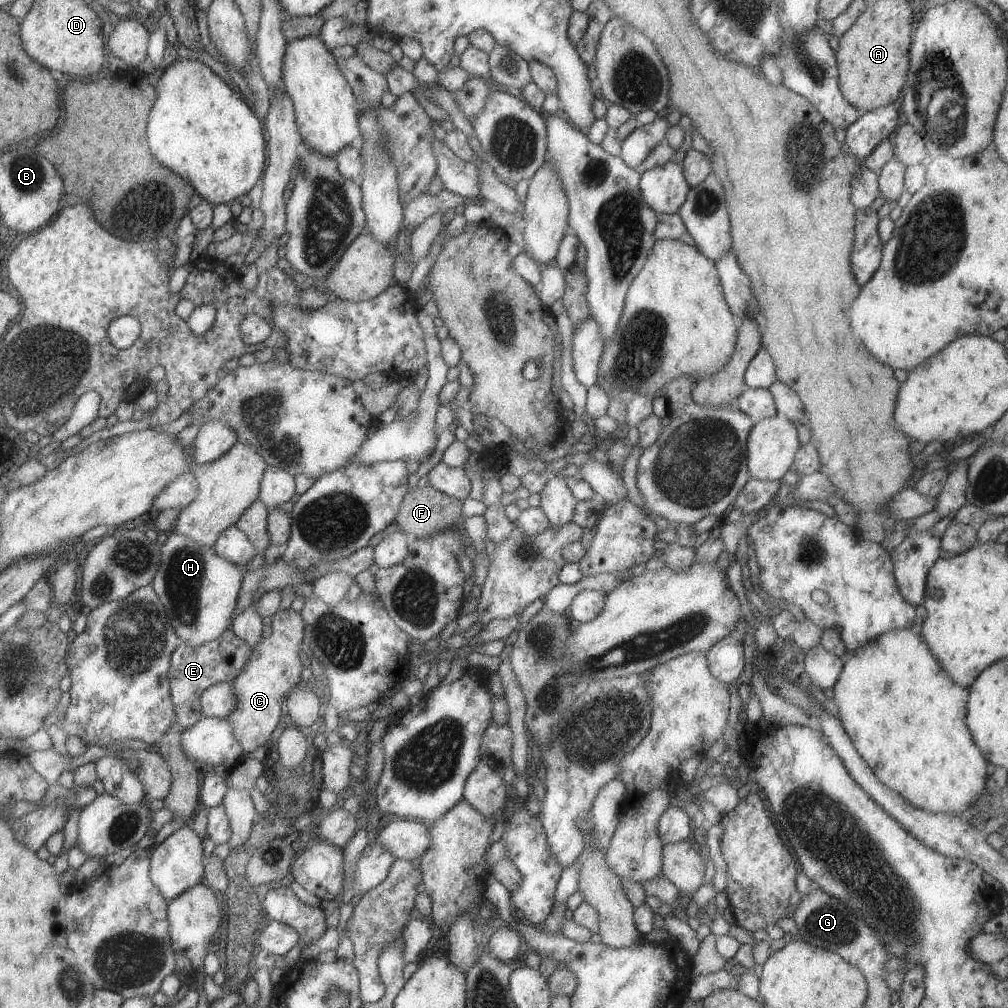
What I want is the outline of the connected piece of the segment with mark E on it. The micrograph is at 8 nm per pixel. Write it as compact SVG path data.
M230 629L221 632L215 640L203 646L181 644L170 655L168 671L169 698L174 710L174 722L180 729L191 728L201 718L199 710L200 695L213 684L232 682L249 661L250 647L237 638Z

